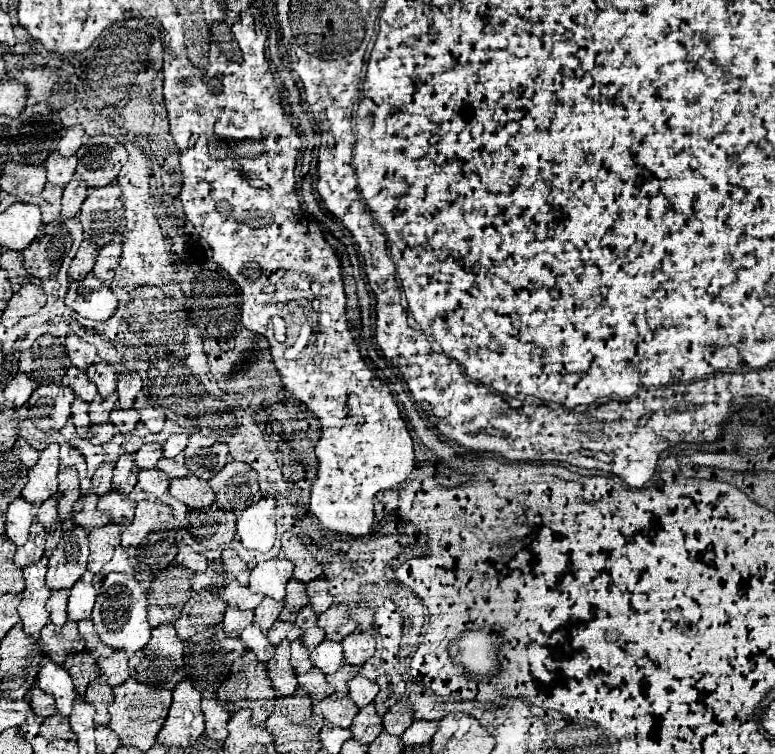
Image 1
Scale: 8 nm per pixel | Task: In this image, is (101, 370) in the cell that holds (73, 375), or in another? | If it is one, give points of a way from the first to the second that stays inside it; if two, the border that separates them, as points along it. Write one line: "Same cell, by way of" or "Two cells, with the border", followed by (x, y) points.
Two cells, with the border (87, 373), (89, 379), (92, 379), (93, 383), (97, 386), (98, 394)

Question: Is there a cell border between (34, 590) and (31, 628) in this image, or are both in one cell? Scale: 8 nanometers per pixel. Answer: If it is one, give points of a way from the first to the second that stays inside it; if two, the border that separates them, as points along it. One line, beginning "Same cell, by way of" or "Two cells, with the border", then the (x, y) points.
Same cell, by way of (38, 611)

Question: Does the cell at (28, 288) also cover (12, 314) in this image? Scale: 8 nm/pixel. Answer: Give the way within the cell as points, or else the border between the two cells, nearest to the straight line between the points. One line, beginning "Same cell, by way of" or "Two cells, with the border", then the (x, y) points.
Same cell, by way of (21, 302)

